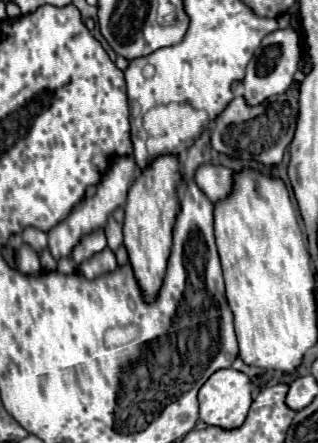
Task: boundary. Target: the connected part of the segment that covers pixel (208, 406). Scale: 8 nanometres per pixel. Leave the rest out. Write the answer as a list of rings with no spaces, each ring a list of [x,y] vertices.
[[[234,368],[216,370],[198,392],[200,420],[210,426],[242,426],[252,404],[250,378]]]

